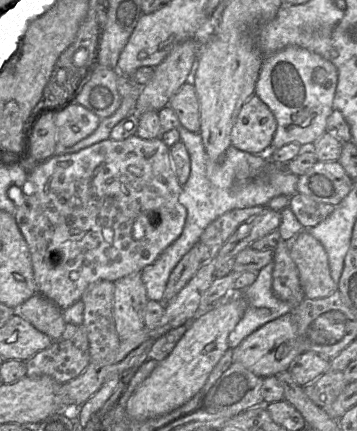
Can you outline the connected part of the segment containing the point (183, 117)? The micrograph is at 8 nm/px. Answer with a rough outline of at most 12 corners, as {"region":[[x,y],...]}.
{"region":[[191,79],[167,105],[178,124],[198,133],[198,103]]}

